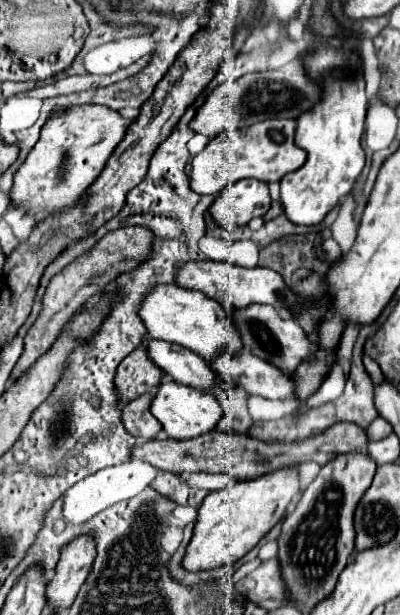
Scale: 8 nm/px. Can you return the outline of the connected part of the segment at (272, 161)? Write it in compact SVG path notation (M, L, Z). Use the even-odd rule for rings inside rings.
M264 120L248 128L220 132L208 146L192 158L192 176L190 188L196 194L210 194L218 196L224 186L238 182L242 178L256 178L260 182L280 182L284 174L298 170L304 160L306 152L294 144L296 122L294 120Z

